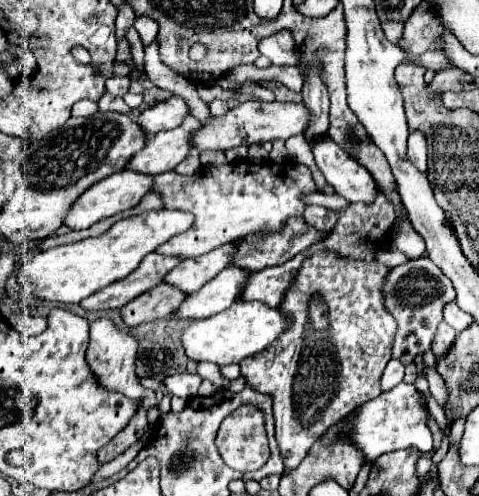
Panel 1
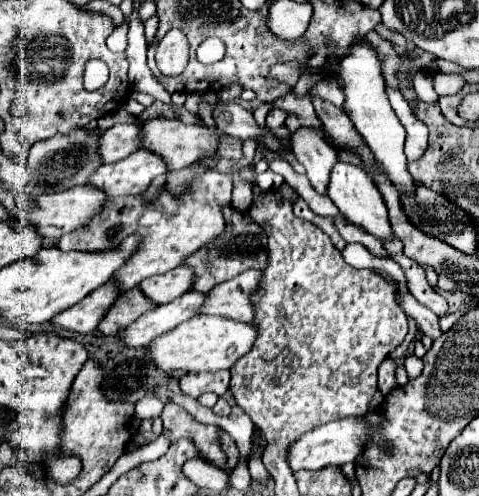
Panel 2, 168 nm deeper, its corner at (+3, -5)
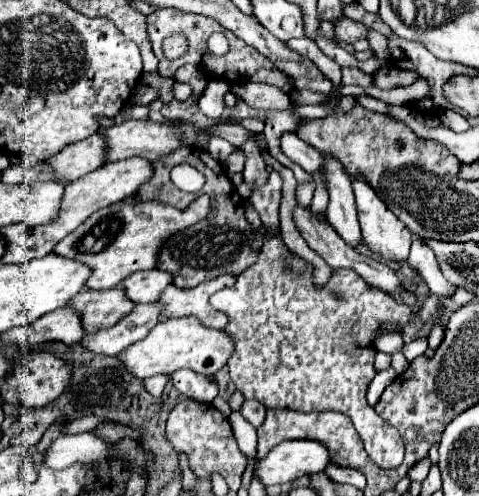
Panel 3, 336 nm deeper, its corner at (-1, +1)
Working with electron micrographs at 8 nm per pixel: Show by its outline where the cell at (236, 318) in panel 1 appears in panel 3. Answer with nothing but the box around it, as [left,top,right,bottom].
[117,318,233,380]

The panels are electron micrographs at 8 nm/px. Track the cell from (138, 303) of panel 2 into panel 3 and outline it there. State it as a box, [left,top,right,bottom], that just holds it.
[69,288,135,334]

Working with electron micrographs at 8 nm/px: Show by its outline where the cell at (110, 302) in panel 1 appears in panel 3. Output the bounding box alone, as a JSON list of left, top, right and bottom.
[1,306,83,348]

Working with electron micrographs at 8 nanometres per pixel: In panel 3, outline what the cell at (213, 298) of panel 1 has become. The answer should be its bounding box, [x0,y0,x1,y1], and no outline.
[79,304,159,356]

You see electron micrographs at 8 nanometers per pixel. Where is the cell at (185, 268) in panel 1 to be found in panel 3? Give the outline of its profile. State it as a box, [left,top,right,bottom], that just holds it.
[121,268,171,304]

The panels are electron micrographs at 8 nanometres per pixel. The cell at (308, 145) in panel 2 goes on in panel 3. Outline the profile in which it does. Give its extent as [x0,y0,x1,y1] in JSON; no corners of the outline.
[325,156,361,248]

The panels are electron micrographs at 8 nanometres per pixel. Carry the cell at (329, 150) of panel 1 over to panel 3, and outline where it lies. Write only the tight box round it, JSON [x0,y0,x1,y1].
[353,178,411,262]

